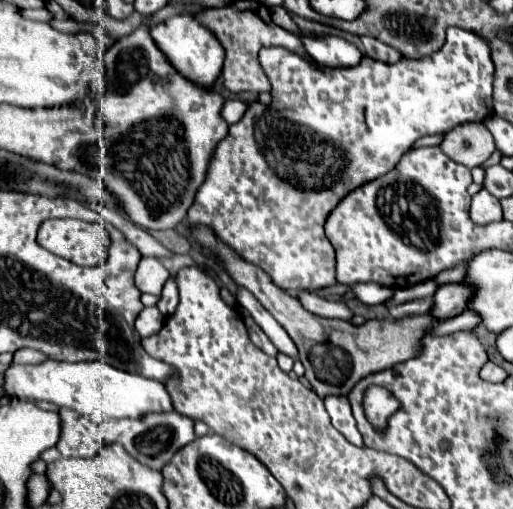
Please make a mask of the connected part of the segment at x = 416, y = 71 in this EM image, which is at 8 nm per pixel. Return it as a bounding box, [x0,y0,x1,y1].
[188,27,494,291]

